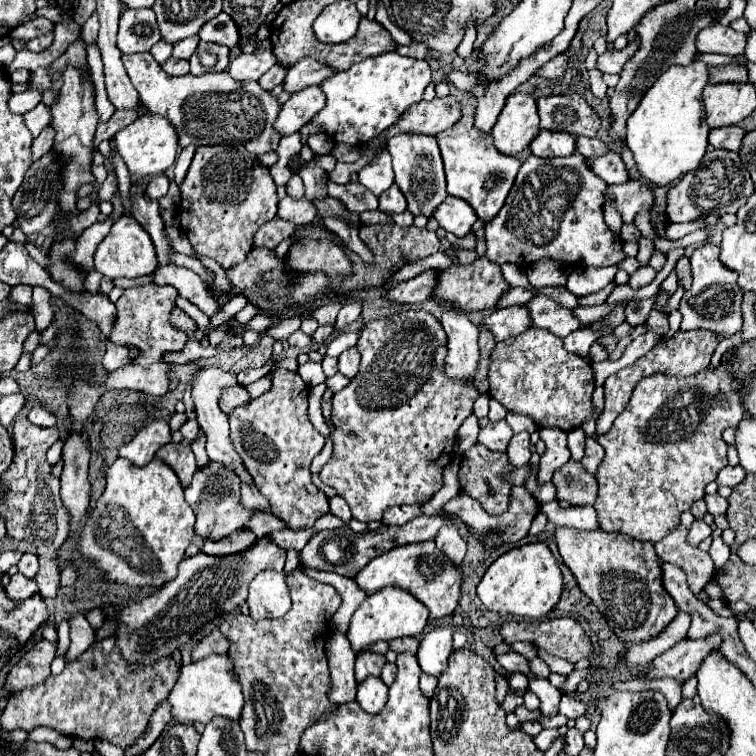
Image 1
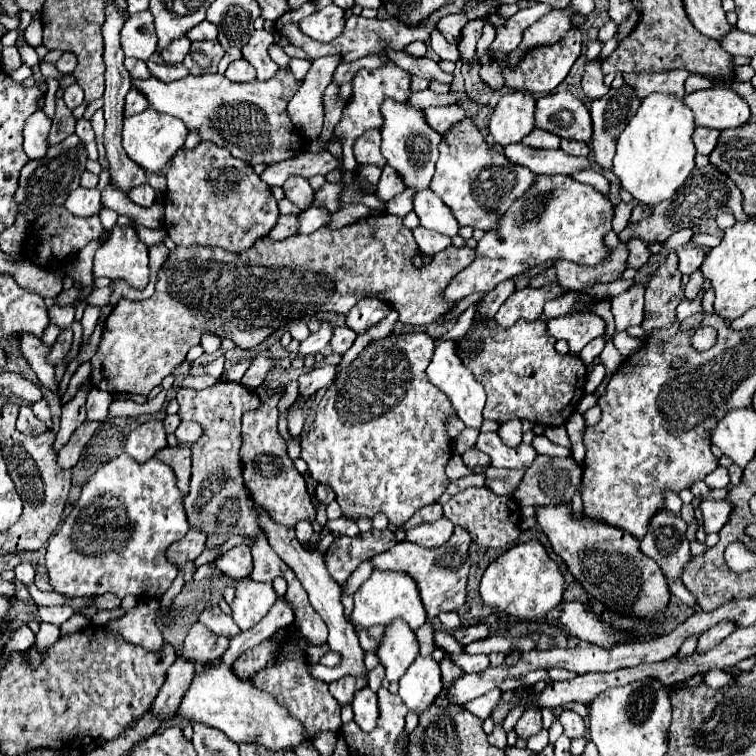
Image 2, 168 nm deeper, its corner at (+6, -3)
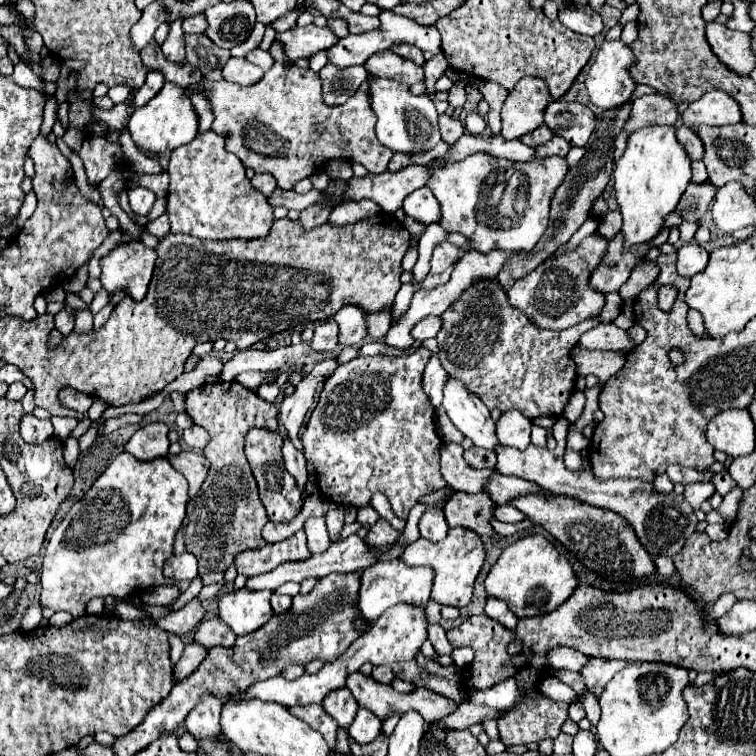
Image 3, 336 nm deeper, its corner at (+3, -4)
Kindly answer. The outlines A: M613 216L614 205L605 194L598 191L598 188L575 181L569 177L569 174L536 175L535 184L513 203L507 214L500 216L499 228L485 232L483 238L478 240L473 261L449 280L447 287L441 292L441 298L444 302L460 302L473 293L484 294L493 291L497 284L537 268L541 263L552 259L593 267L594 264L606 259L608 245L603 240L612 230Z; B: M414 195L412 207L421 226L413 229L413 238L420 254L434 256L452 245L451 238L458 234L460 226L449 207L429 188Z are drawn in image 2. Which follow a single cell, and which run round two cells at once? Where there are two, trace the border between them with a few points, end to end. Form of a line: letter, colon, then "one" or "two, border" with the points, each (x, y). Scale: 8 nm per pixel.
A: one
B: two, border (420, 226), (435, 230), (444, 235), (446, 234), (450, 238)

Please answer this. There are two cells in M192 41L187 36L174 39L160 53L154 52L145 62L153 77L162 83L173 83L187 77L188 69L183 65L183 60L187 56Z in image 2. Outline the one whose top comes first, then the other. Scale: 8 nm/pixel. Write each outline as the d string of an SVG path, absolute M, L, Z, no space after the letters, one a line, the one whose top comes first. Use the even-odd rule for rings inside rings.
M187 36L174 39L163 51L160 51L161 58L165 63L171 65L179 64L185 60L192 41Z
M154 52L153 55L149 56L147 61L144 61L150 73L153 77L162 81L162 83L173 83L187 77L189 74L188 69L185 68L183 62L175 65L165 63L161 58L161 54Z

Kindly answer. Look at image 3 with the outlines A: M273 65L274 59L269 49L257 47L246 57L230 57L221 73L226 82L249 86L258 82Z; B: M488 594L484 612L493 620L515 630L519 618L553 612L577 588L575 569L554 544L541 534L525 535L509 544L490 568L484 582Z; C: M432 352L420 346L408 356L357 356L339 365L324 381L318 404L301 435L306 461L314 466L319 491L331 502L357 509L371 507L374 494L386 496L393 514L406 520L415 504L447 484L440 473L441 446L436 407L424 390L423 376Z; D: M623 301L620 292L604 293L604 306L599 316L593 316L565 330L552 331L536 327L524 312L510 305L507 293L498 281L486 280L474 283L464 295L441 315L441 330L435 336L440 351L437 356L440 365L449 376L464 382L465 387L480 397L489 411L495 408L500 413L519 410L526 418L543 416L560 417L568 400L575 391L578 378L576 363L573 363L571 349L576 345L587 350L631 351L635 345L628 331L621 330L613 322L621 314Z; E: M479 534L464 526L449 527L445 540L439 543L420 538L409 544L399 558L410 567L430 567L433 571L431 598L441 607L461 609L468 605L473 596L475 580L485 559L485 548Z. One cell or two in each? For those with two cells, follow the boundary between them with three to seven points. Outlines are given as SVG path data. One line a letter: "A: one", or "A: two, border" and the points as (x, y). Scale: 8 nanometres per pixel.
A: two, border (245, 59), (251, 61), (264, 73)
B: two, border (489, 597), (502, 600), (518, 618)
C: one
D: two, border (612, 323), (600, 323), (587, 329), (577, 339), (577, 343)
E: one

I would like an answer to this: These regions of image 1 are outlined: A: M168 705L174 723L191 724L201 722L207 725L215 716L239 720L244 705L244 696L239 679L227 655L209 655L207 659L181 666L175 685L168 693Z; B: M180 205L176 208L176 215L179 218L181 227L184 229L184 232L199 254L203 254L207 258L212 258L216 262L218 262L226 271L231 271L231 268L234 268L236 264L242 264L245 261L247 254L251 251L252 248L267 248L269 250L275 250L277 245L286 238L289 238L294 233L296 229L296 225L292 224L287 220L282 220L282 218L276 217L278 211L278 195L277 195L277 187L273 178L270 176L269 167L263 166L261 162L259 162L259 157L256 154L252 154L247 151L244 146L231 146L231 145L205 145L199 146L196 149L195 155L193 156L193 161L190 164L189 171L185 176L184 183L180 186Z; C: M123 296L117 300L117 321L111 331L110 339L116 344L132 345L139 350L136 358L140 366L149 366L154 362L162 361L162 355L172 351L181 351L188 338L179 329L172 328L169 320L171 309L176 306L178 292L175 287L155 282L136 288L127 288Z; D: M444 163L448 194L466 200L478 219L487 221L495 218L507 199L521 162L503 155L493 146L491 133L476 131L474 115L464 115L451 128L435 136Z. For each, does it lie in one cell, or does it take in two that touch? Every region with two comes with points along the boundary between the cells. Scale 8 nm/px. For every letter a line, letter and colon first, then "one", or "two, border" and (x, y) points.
A: one
B: two, border (276, 217), (264, 223), (254, 233), (252, 240), (254, 246)
C: one
D: one

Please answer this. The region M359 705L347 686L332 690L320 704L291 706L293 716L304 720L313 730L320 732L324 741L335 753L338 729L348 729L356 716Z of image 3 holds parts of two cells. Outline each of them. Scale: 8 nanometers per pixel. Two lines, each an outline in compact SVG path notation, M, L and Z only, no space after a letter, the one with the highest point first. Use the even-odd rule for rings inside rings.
M347 686L332 690L321 703L324 711L339 724L339 729L348 729L356 716L359 705Z
M309 704L307 706L291 706L293 716L297 716L300 720L304 720L313 730L320 732L324 741L331 748L331 753L335 753L336 745L338 743L338 729L339 724L333 720L328 712L324 711L324 707L320 704Z

